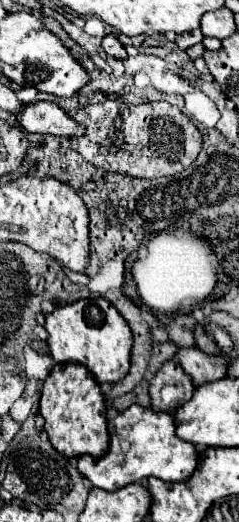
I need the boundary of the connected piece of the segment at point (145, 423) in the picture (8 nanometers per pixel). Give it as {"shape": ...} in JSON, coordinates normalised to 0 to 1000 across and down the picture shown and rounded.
{"shape":[[[577,774],[502,789],[452,808],[460,858],[427,877],[335,874],[326,900],[427,939],[494,939],[552,923],[594,923],[628,912],[695,923],[770,923],[828,893],[828,862],[812,851],[736,835],[728,797],[703,789],[644,789]]]}

